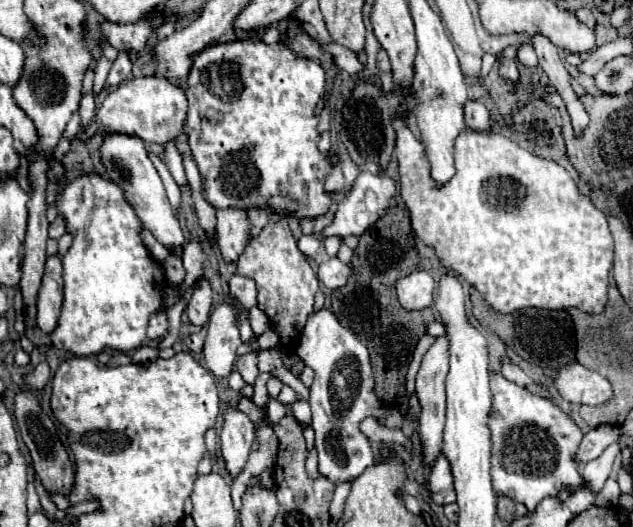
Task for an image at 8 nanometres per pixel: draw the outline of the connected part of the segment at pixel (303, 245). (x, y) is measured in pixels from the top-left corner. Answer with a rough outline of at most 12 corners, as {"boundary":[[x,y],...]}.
{"boundary":[[302,235],[298,249],[314,259],[318,253],[318,237]]}

